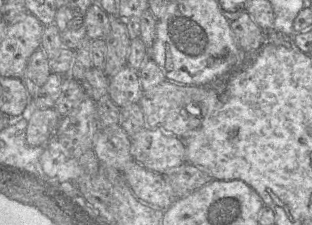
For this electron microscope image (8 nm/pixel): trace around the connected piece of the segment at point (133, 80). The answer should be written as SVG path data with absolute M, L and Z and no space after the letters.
M129 65L109 77L108 95L119 108L134 103L138 104L142 93L138 71Z

